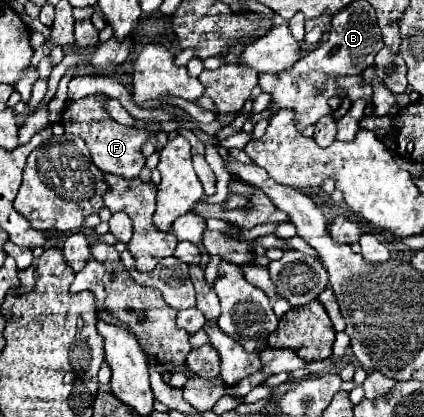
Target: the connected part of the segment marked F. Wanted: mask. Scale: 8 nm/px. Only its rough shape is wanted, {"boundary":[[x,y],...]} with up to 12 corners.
{"boundary":[[105,95],[71,101],[65,133],[81,137],[103,173],[139,177],[149,131],[103,109]]}

